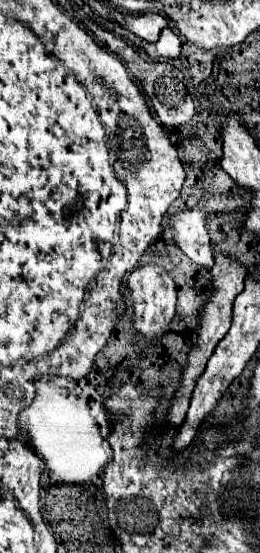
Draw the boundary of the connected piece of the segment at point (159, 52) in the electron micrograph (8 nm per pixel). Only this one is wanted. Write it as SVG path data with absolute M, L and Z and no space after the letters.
M114 24L114 30L120 32L126 40L130 40L134 46L138 46L140 50L144 50L148 54L150 60L158 62L158 60L176 60L180 56L180 50L182 50L182 40L174 34L172 28L166 28L162 30L160 34L160 40L156 44L150 44L150 42L142 42L138 36L122 30L120 26Z

